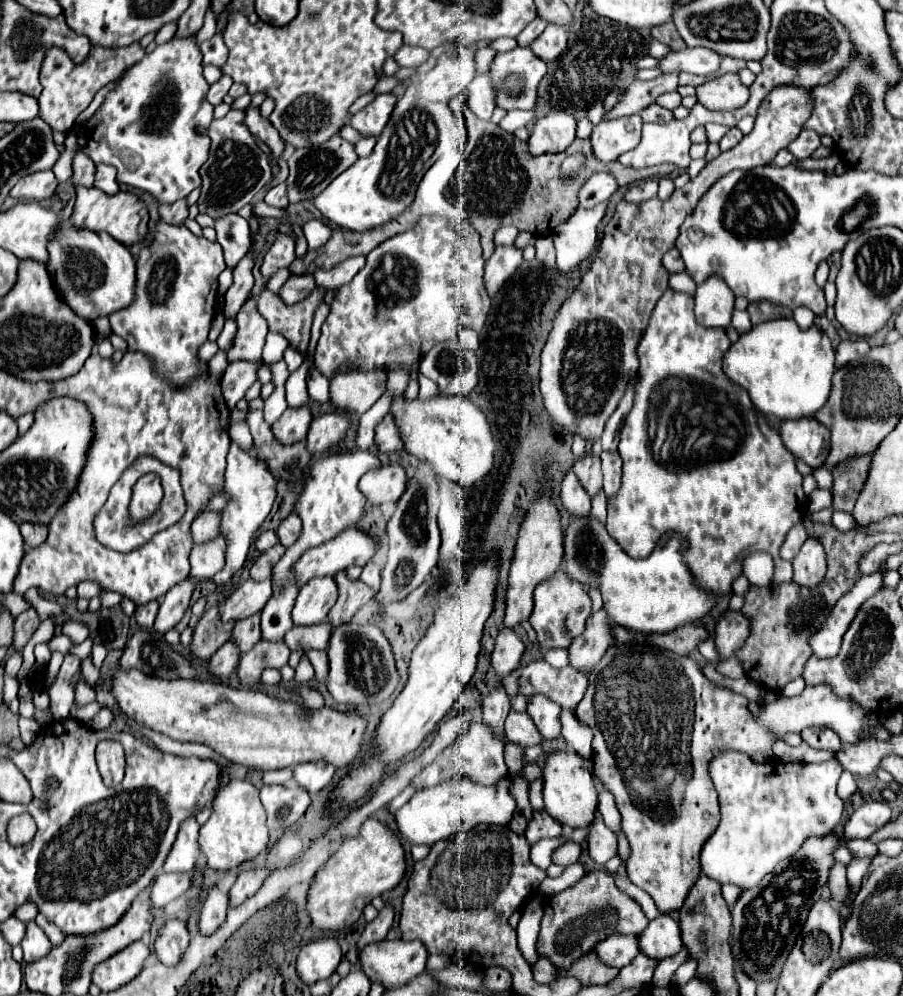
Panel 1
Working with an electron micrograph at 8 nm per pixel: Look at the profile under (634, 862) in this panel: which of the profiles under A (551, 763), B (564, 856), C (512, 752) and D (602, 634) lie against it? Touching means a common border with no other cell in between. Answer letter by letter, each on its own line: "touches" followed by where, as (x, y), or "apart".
A: touches (591, 767)
B: apart
C: apart
D: touches (601, 658)

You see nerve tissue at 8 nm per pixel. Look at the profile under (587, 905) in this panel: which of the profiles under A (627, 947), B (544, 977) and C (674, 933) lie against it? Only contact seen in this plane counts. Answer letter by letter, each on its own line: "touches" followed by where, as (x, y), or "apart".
A: touches (615, 934)
B: touches (549, 960)
C: touches (644, 928)

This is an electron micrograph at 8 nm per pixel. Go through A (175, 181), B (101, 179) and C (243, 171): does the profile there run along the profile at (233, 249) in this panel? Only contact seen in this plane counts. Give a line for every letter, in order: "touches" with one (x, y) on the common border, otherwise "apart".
A: apart
B: apart
C: touches (226, 214)

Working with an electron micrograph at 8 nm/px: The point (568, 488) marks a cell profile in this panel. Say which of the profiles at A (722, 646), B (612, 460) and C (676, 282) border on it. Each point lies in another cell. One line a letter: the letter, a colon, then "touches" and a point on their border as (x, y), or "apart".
A: apart
B: apart
C: apart

